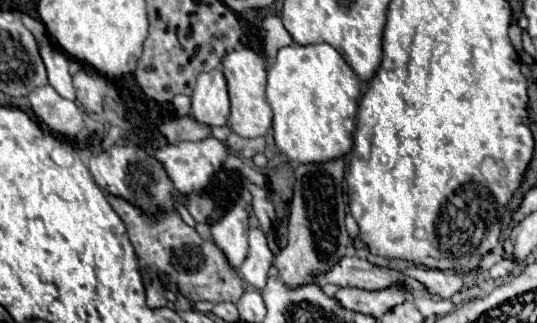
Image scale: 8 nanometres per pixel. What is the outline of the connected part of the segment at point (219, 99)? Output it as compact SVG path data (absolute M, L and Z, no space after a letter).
M212 70L198 76L198 84L192 94L192 118L210 128L226 126L230 104L226 92L226 80L220 70Z

